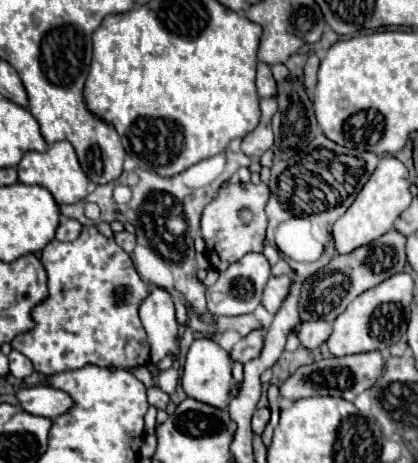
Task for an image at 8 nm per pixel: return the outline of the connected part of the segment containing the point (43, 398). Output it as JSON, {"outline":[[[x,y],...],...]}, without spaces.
{"outline":[[[48,385],[18,389],[16,399],[26,413],[48,417],[48,419],[56,419],[58,415],[66,413],[72,407],[70,395],[66,395],[64,391],[52,389]]]}

